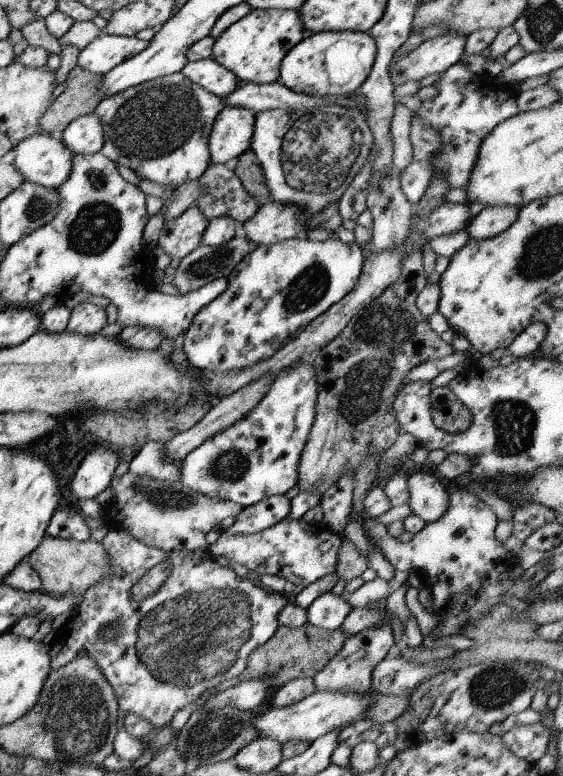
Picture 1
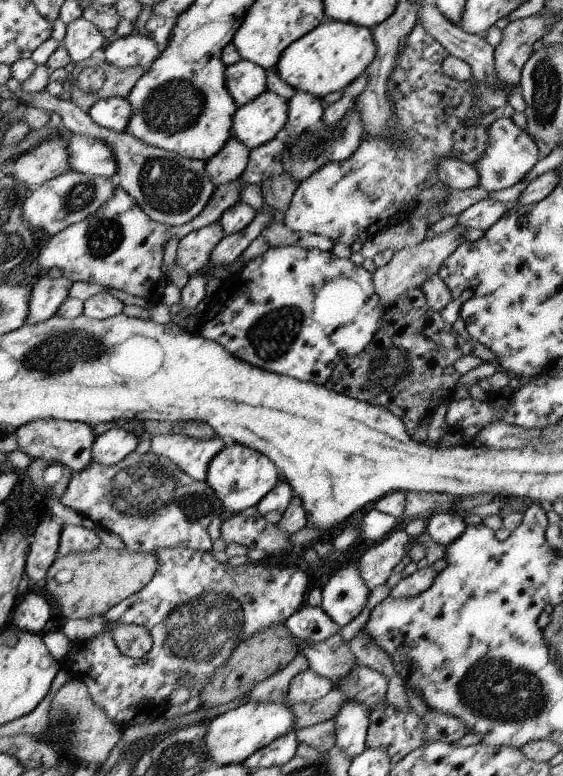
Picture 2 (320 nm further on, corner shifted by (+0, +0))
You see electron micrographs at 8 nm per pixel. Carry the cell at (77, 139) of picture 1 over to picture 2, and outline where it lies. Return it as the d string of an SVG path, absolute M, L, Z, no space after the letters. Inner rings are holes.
M109 97L95 102L86 114L96 126L122 132L131 116L131 106L125 98Z

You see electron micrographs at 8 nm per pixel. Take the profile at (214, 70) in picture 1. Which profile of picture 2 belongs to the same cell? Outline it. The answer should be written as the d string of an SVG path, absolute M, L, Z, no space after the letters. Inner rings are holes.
M240 59L223 70L225 88L236 108L266 92L265 72L265 69L245 59Z

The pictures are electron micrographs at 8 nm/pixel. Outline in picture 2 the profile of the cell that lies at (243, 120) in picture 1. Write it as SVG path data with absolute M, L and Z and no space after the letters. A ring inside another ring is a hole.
M266 91L237 107L231 118L230 136L247 149L269 142L285 126L287 102L285 98Z

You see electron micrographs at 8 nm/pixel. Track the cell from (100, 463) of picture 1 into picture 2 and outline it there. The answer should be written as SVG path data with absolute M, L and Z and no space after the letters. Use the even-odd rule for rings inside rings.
M111 428L96 436L91 446L91 461L101 466L113 466L134 452L137 438L123 428Z

